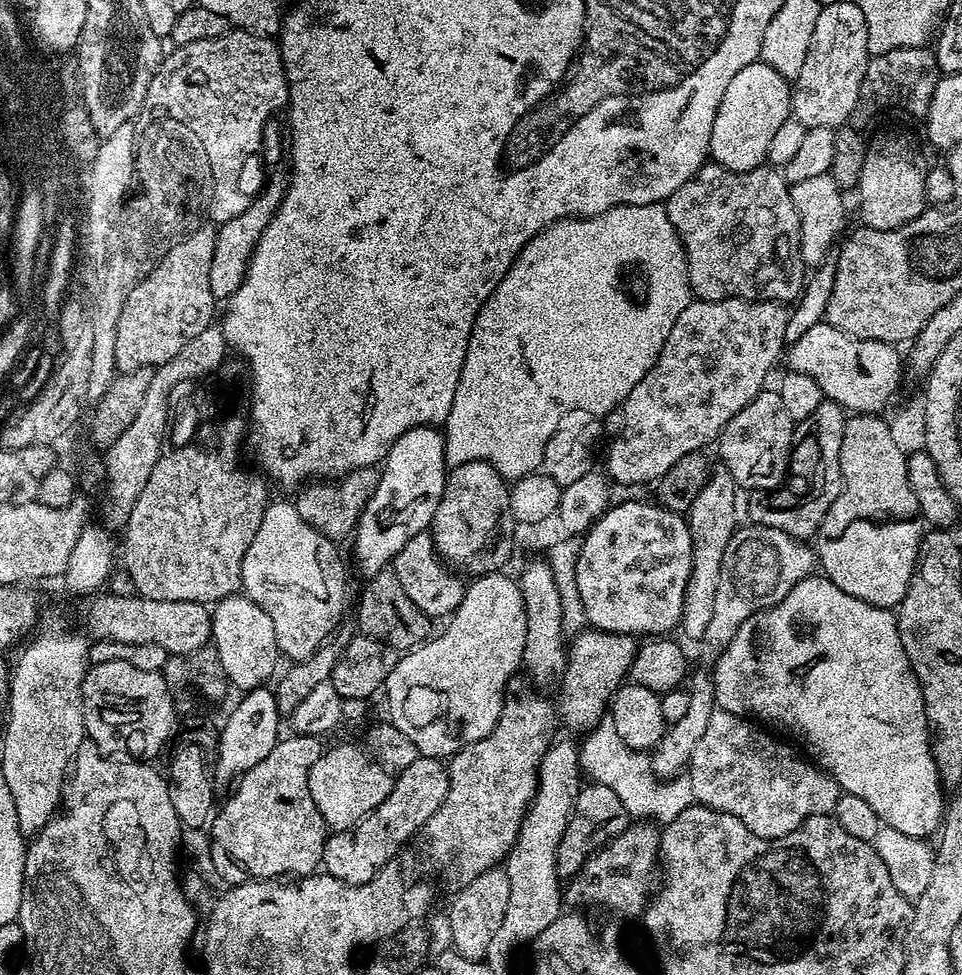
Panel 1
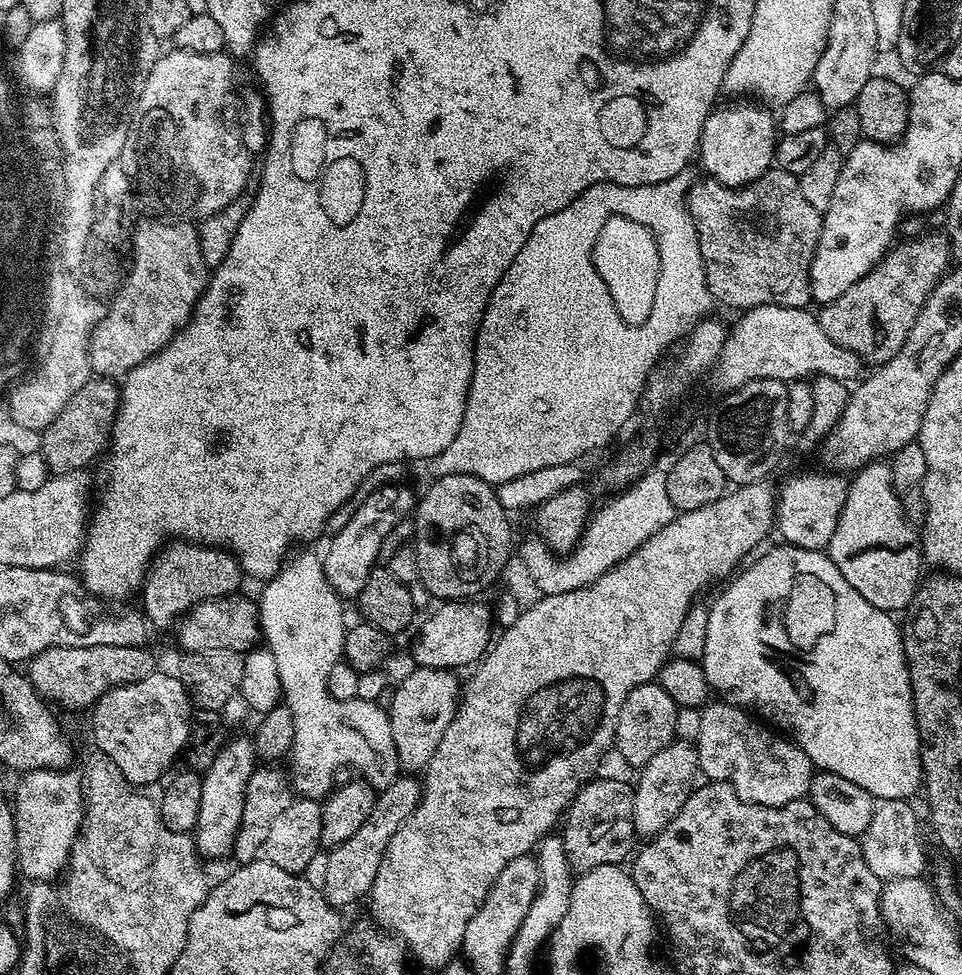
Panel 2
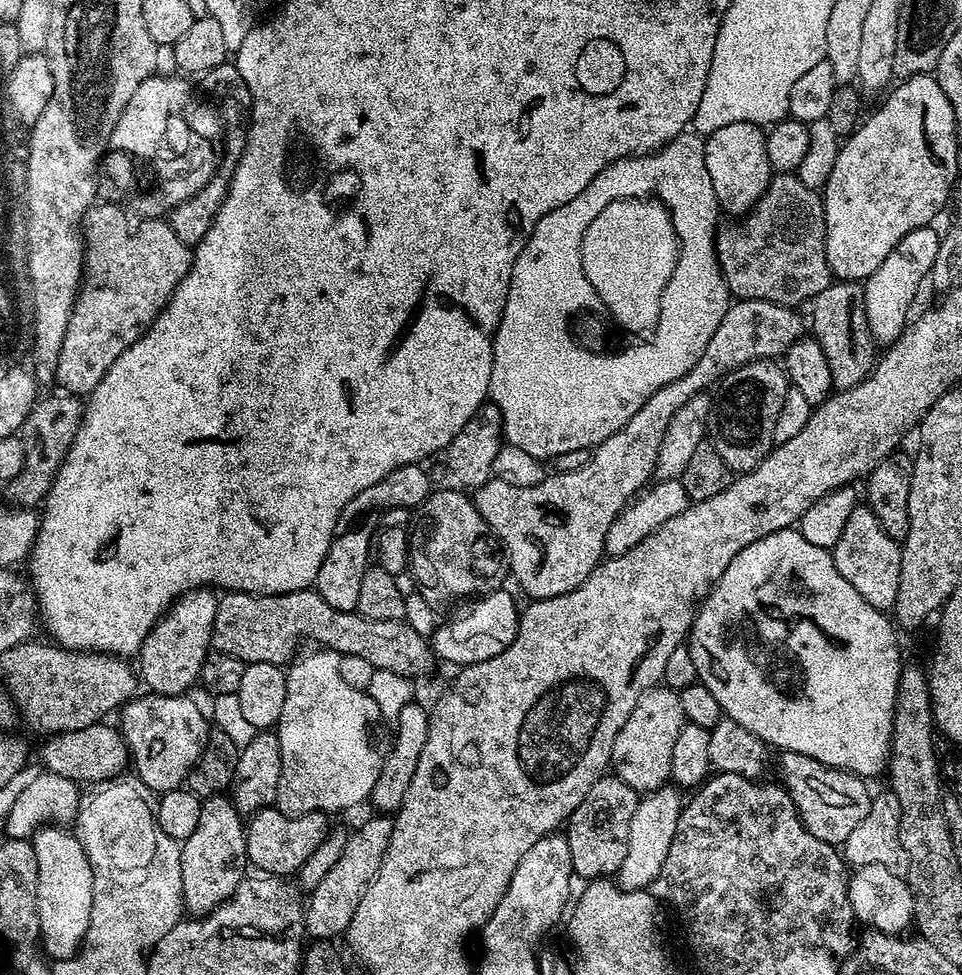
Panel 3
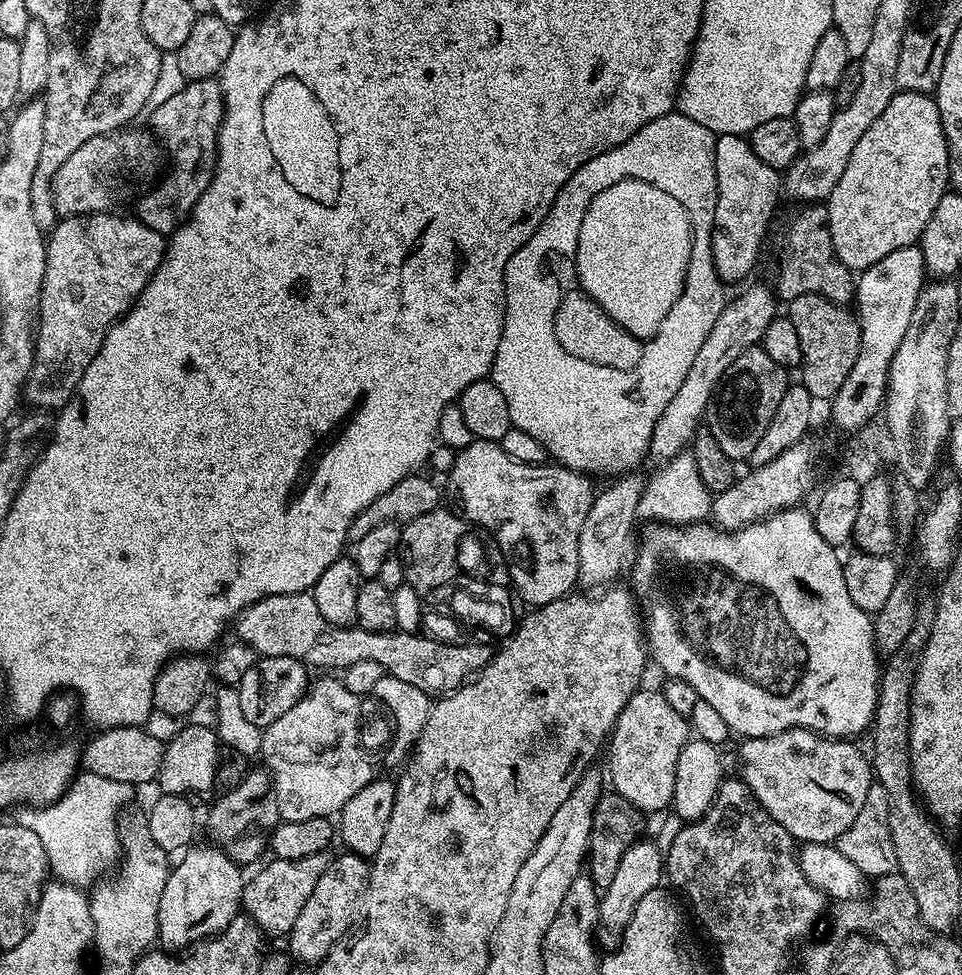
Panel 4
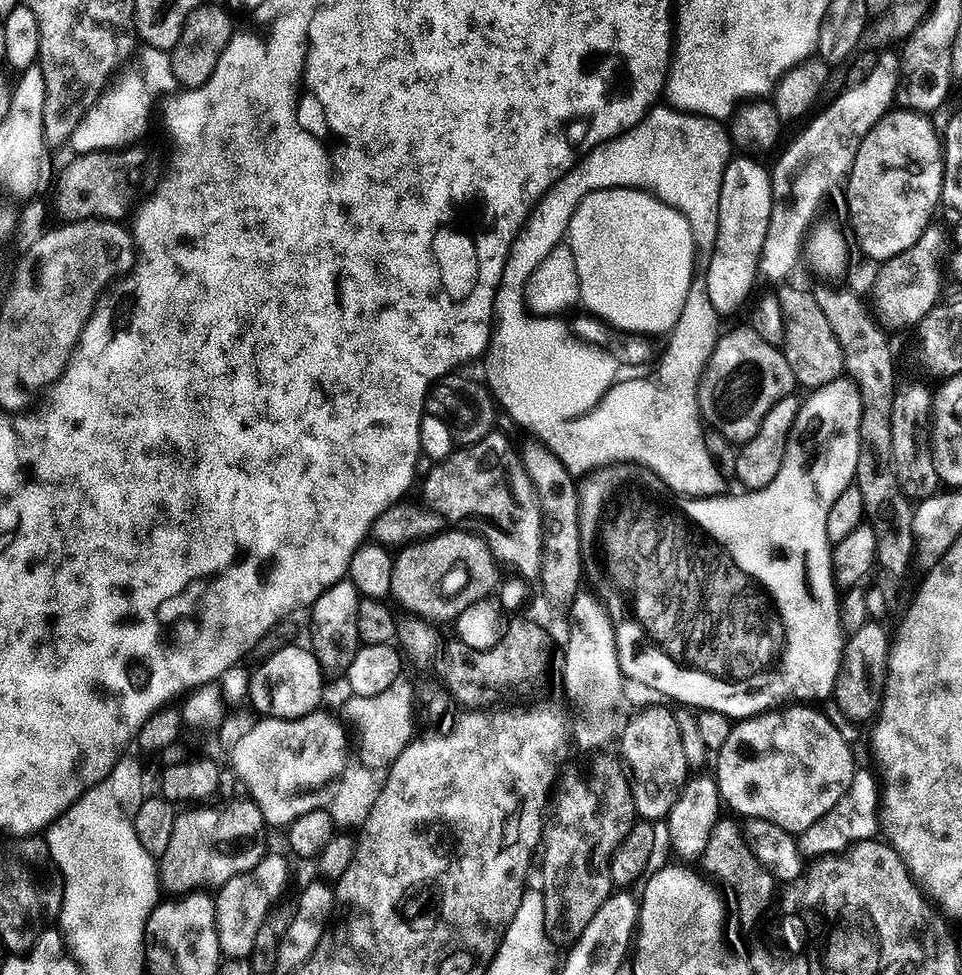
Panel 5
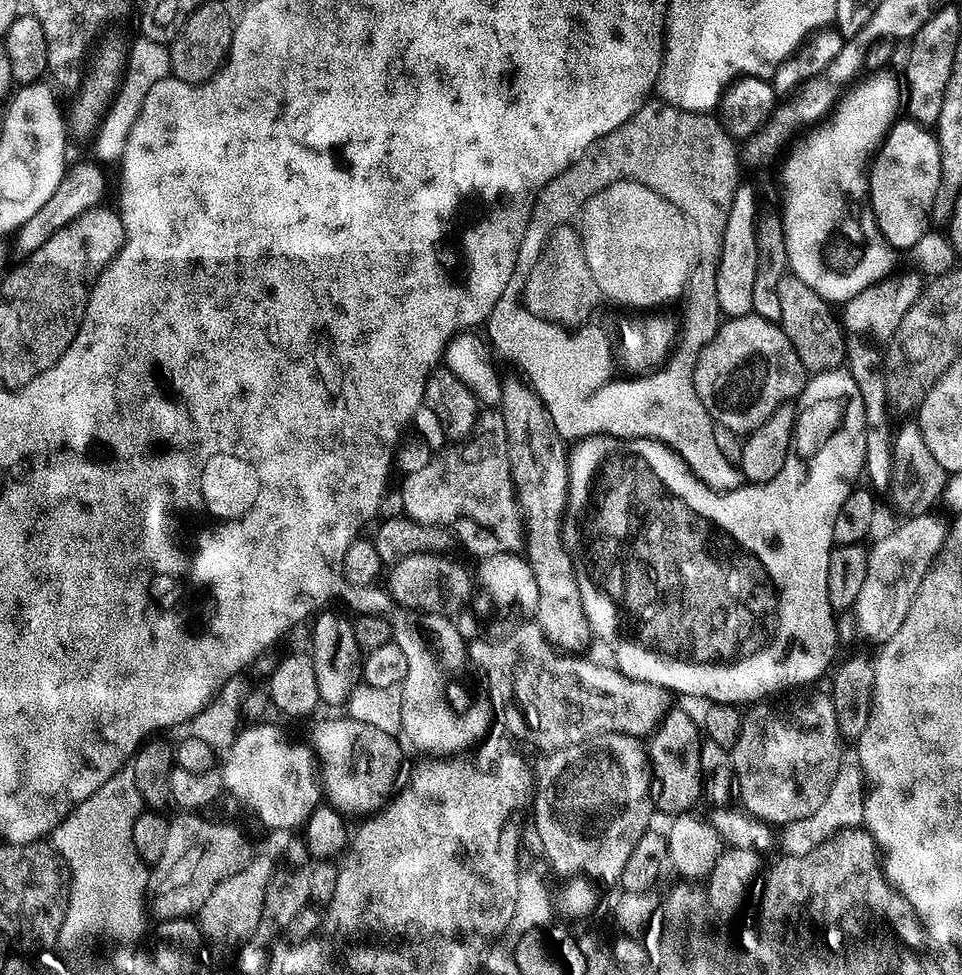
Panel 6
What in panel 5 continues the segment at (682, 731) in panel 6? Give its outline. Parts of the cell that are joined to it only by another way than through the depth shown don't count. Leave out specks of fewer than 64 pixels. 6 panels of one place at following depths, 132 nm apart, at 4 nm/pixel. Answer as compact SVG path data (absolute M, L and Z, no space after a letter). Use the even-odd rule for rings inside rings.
M644 708L641 712L633 711L629 715L624 733L620 735L618 749L624 755L623 763L630 773L630 783L633 796L633 806L636 807L637 817L643 818L648 822L656 822L656 819L667 817L672 804L678 798L684 781L690 775L690 765L686 754L682 750L682 738L678 734L678 726L673 709L668 708Z

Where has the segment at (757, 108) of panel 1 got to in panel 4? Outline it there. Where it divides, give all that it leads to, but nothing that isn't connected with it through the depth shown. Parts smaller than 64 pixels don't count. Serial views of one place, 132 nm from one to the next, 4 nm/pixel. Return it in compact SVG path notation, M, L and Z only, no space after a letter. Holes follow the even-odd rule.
M717 136L716 185L718 202L712 227L712 265L725 282L744 280L751 274L768 236L768 223L782 197L782 176L754 154L745 137Z

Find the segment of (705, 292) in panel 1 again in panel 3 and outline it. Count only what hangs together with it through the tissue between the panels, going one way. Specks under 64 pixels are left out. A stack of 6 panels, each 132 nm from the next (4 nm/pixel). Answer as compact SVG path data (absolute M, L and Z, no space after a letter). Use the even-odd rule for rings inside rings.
M776 174L773 175L768 188L762 194L759 202L752 207L751 212L743 217L744 225L739 228L739 223L728 222L732 224L721 223L716 229L716 256L720 260L720 269L724 275L724 281L728 283L729 293L735 294L742 300L769 300L775 304L786 304L789 306L803 305L810 298L814 298L814 294L822 294L822 290L826 290L834 283L834 277L828 259L826 258L825 246L826 242L826 226L824 225L824 202L821 193L815 188L808 188L796 174Z

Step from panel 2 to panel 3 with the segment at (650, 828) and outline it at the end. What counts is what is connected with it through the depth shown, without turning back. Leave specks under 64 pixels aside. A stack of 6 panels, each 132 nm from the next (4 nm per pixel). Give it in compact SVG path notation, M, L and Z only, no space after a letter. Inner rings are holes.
M665 786L656 792L647 793L637 803L634 818L630 818L630 842L626 842L626 858L618 873L618 883L625 892L643 892L651 889L652 883L670 854L670 842L674 842L674 830L678 830L678 818L682 807L681 789Z

